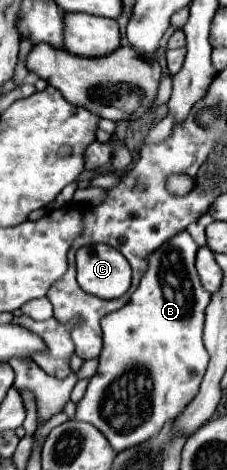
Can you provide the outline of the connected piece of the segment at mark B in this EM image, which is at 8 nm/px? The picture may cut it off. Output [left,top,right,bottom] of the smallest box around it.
[75,230,211,452]

